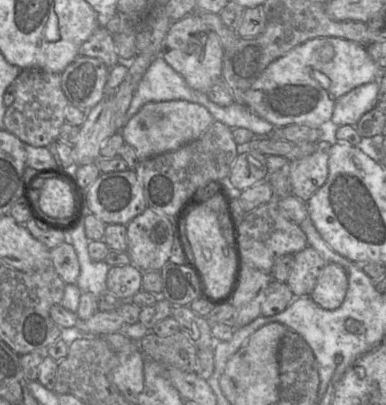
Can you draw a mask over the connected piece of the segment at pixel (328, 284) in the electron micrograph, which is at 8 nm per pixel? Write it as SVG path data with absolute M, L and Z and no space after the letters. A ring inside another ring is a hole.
M326 263L310 297L321 308L334 310L341 306L348 290L348 274L339 264Z

